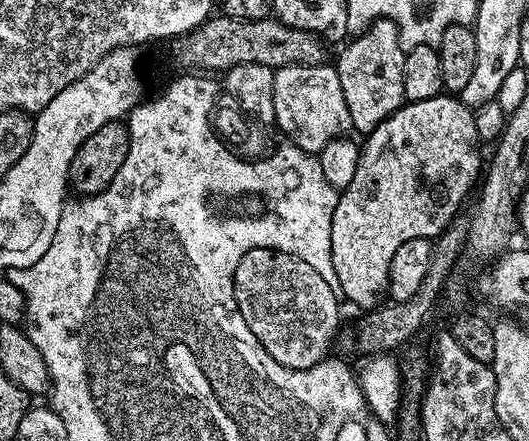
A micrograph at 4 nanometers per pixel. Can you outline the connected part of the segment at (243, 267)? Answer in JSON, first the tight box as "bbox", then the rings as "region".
{"bbox":[234,249,340,369],"region":[[[251,249],[238,262],[238,269],[234,274],[234,294],[236,307],[250,332],[254,333],[258,342],[278,364],[290,369],[308,369],[329,357],[332,338],[340,326],[340,298],[335,287],[326,283],[322,274],[306,261],[298,260],[292,254],[282,253],[281,250]]]}

